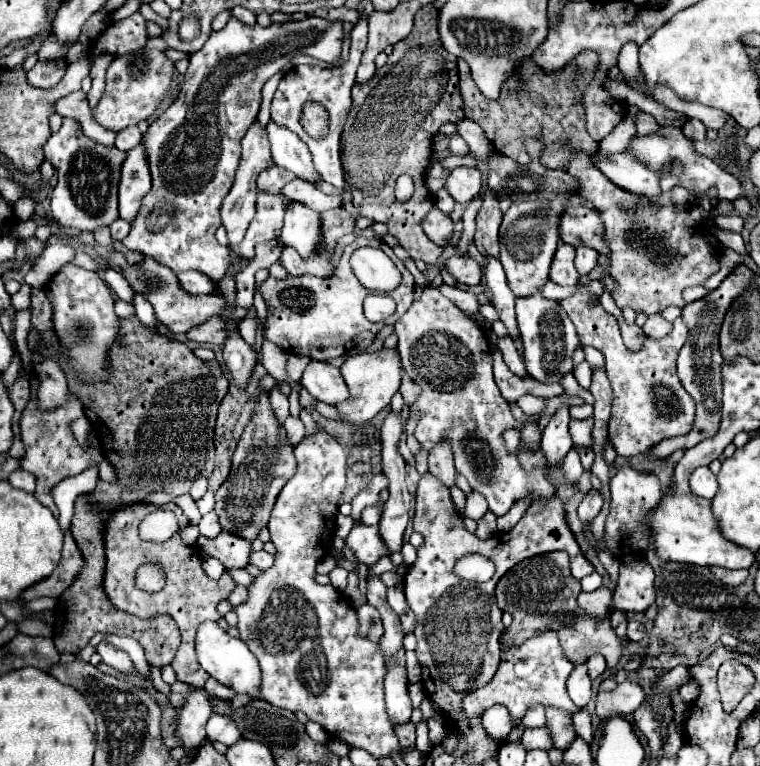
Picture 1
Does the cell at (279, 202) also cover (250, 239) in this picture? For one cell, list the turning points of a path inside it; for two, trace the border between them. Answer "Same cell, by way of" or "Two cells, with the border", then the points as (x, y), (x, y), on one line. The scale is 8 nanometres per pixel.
Same cell, by way of (274, 215)

